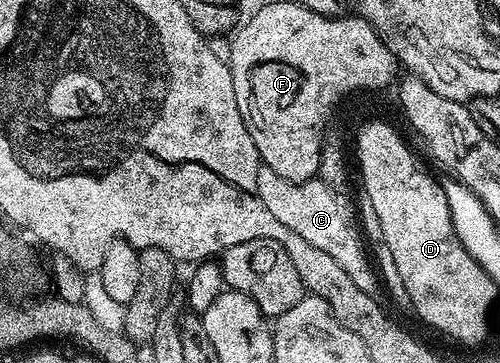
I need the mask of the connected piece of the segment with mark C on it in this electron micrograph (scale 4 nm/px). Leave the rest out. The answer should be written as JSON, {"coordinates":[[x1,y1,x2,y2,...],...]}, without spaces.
{"coordinates":[[259,166,256,173,256,193,260,201,264,201,264,209,268,209,268,213,272,213,272,217,276,217,280,225,292,229,292,233,304,237,304,241,311,245,316,245,316,249,328,253,328,257,332,257,336,265,340,265,340,269,344,269,344,273,352,277,353,283,361,291,377,292,380,279,368,258,368,251,356,226,355,216,354,219,350,216,349,209,338,200,334,190,331,184,322,183,317,177,303,183,293,183,280,177,280,173,272,173,272,169,264,166]]}

